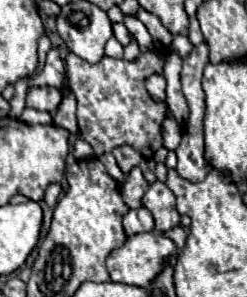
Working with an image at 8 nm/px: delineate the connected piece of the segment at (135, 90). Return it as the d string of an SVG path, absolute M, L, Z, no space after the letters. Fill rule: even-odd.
M156 44L156 48L152 52L144 52L140 54L140 58L136 62L126 62L126 60L116 60L116 58L108 58L104 56L96 66L90 66L86 60L78 58L76 54L68 54L66 56L66 74L68 74L68 82L70 88L78 100L78 128L80 128L80 136L82 140L86 140L92 148L94 154L100 156L104 152L112 152L112 148L122 146L122 144L130 144L134 146L144 158L152 158L152 154L162 146L162 118L166 116L166 104L158 104L154 102L144 88L144 80L154 74L154 72L162 72L162 62L164 62L164 48L160 44Z

